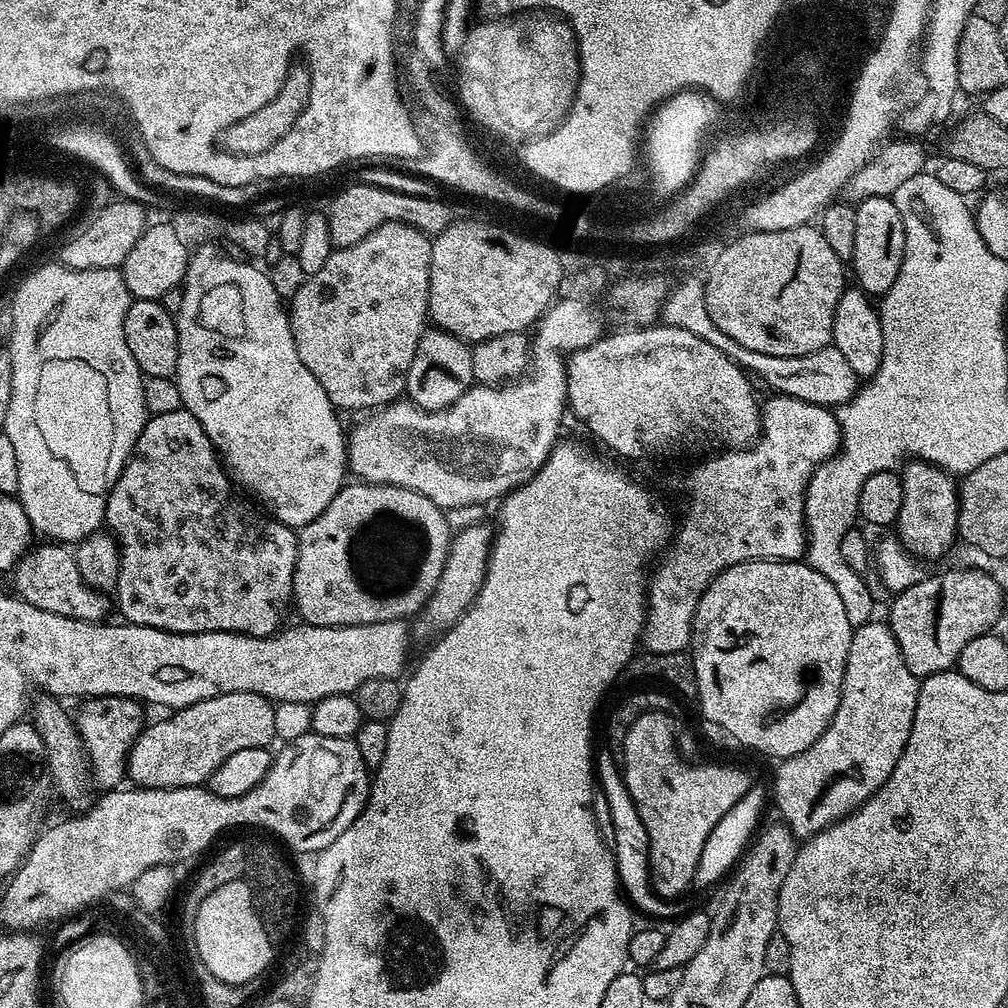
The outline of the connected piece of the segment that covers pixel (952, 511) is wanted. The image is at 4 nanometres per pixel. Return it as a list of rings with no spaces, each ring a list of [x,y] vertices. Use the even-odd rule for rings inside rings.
[[[912,463],[916,464],[910,465],[905,472],[902,472],[900,486],[904,497],[894,528],[895,531],[900,531],[898,540],[905,553],[913,557],[940,556],[958,540],[956,527],[960,513],[958,484],[949,473],[937,468],[935,464]]]

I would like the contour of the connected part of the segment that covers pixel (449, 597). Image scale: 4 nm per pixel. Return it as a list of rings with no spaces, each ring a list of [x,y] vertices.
[[[472,524],[453,535],[448,546],[448,558],[444,563],[442,578],[426,605],[426,613],[428,612],[429,618],[434,623],[451,626],[472,607],[473,600],[484,584],[493,539],[493,529],[488,529],[484,524]]]

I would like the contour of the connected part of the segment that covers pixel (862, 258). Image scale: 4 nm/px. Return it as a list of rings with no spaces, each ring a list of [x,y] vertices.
[[[875,196],[855,205],[854,250],[850,268],[856,271],[855,283],[873,297],[883,297],[894,286],[904,261],[904,227],[898,206],[887,196]]]

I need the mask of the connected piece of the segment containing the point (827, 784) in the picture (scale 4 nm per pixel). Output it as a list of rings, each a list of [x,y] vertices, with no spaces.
[[[869,622],[863,624],[852,633],[850,654],[846,658],[846,670],[844,671],[844,681],[842,682],[842,694],[838,702],[838,710],[834,714],[834,718],[826,726],[824,733],[806,750],[802,750],[793,756],[783,757],[783,759],[779,761],[780,769],[776,772],[776,808],[780,811],[779,819],[787,824],[792,835],[797,838],[807,838],[816,835],[816,833],[821,832],[823,828],[827,828],[828,825],[836,823],[837,820],[847,816],[849,812],[867,802],[890,778],[890,774],[894,770],[894,766],[898,762],[898,758],[902,754],[906,742],[910,738],[910,730],[914,722],[914,710],[918,706],[920,680],[906,666],[906,662],[902,656],[902,650],[894,638],[891,627],[884,622],[881,622],[881,624],[876,623],[877,622]]]

